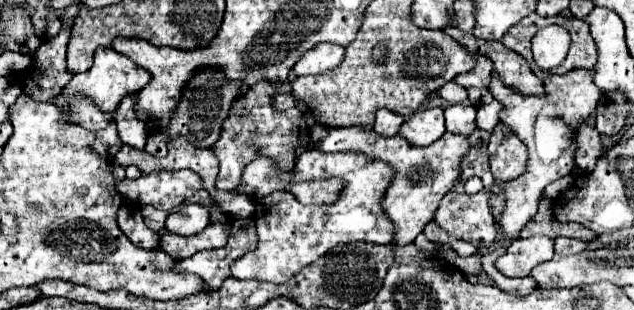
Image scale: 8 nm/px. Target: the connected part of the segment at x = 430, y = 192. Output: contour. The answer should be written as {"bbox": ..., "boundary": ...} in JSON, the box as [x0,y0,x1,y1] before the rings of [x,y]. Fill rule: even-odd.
{"bbox":[314,127,468,247],"boundary":[[[360,127],[352,129],[328,129],[328,135],[322,141],[314,143],[314,149],[322,153],[336,153],[336,151],[354,151],[362,153],[370,159],[386,161],[394,167],[396,175],[392,177],[384,197],[382,209],[394,223],[394,247],[410,245],[418,233],[422,233],[424,225],[432,221],[434,211],[438,209],[442,197],[452,189],[452,185],[460,177],[460,159],[468,151],[468,141],[464,135],[446,133],[438,141],[428,147],[412,147],[404,137],[380,137],[374,131],[364,131]]]}

